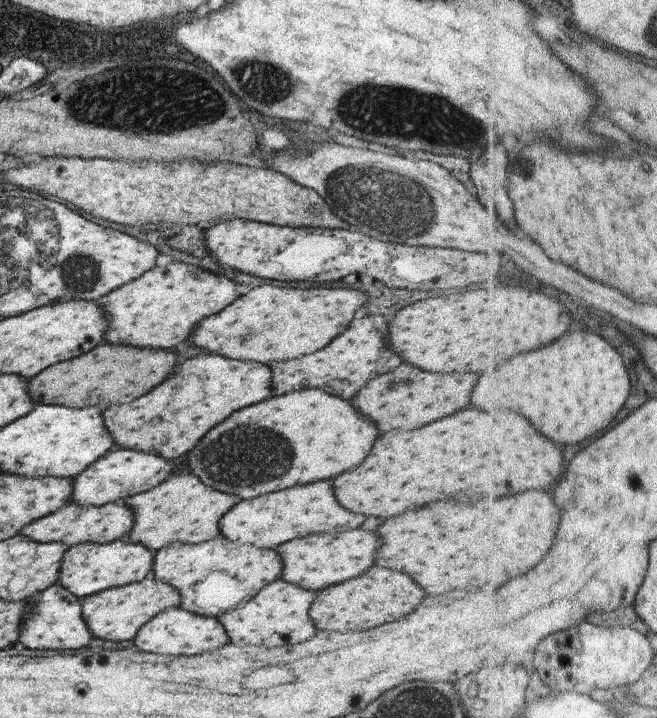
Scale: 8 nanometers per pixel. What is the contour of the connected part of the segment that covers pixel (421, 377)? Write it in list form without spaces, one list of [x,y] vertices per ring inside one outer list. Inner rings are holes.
[[[402,364],[400,368],[378,376],[376,380],[372,378],[362,390],[360,390],[360,400],[358,396],[352,402],[352,406],[368,418],[372,418],[378,424],[380,432],[388,430],[414,430],[422,428],[434,420],[440,420],[446,416],[451,416],[470,404],[470,394],[474,390],[476,382],[466,384],[462,390],[460,386],[460,374],[434,374],[434,372],[424,372],[416,366]],[[374,392],[376,392],[376,414],[374,414]],[[466,396],[466,398],[464,398]]]

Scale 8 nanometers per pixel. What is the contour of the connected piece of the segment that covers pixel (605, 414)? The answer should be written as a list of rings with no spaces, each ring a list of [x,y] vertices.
[[[574,332],[552,346],[512,358],[498,372],[484,372],[474,392],[474,404],[516,410],[534,420],[546,436],[562,444],[578,444],[608,430],[628,404],[632,390],[632,376],[622,352],[600,334]]]

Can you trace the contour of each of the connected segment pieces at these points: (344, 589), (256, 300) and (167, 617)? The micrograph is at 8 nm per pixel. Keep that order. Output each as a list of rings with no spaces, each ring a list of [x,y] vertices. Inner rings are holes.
[[[373,566],[362,576],[318,591],[310,608],[310,616],[320,630],[368,630],[404,618],[424,600],[424,596],[426,592],[408,574]]]
[[[264,284],[239,296],[218,314],[202,318],[187,340],[192,343],[192,346],[196,346],[204,352],[241,361],[268,365],[272,362],[296,359],[328,346],[344,328],[348,328],[348,324],[354,318],[354,312],[361,310],[366,304],[366,300],[368,300],[368,296],[364,292],[347,288],[343,284],[306,290]]]
[[[181,606],[178,608],[168,608],[160,614],[156,614],[148,623],[144,624],[134,636],[134,644],[138,650],[144,652],[158,652],[158,654],[170,654],[170,656],[194,656],[202,652],[212,652],[216,648],[222,648],[228,644],[228,636],[218,622],[217,617],[207,617],[196,613],[188,612]]]

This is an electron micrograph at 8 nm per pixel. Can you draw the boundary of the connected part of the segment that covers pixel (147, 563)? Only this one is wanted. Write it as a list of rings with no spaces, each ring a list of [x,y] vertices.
[[[118,539],[108,544],[82,543],[64,552],[59,583],[68,592],[83,597],[125,584],[140,582],[151,575],[155,553],[142,544]]]

